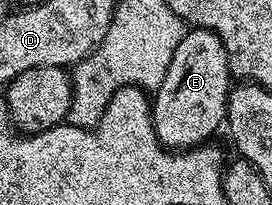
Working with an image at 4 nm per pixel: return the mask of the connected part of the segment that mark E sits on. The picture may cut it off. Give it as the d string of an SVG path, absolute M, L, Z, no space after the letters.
M189 27L184 33L182 42L178 42L178 50L174 50L174 58L170 61L170 70L166 70L166 78L162 78L162 86L158 86L154 90L154 95L151 97L150 103L152 106L152 125L156 131L156 136L159 138L161 144L169 150L187 150L200 145L208 140L216 131L221 131L222 125L225 123L228 114L228 93L230 91L230 83L233 79L232 71L228 69L228 59L226 58L226 46L222 46L222 38L218 38L218 34L214 34L205 28Z

